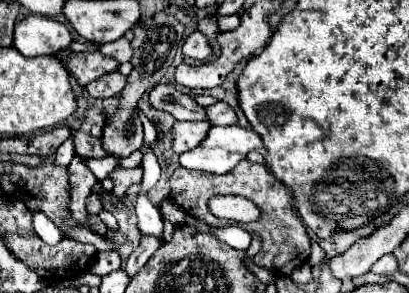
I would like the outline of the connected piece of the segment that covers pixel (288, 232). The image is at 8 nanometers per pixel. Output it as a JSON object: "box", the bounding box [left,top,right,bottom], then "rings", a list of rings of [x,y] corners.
{"box":[169,161,311,275],"rings":[[[241,161],[241,165],[237,165],[237,169],[233,169],[233,173],[227,173],[227,175],[213,175],[207,171],[189,171],[189,169],[179,167],[179,169],[175,169],[173,179],[169,179],[169,185],[171,185],[171,191],[169,191],[171,201],[175,201],[187,215],[191,215],[215,229],[227,227],[227,225],[231,225],[231,221],[221,221],[207,211],[209,197],[245,195],[247,193],[245,197],[253,199],[253,203],[261,209],[259,221],[249,223],[249,225],[239,225],[261,237],[261,251],[259,251],[259,255],[255,255],[253,261],[257,265],[267,267],[275,275],[291,275],[295,269],[299,269],[307,261],[307,257],[311,253],[311,243],[309,243],[309,235],[307,235],[301,219],[293,211],[293,195],[291,195],[289,187],[285,187],[281,181],[277,181],[267,167],[251,163],[251,161]]]}

